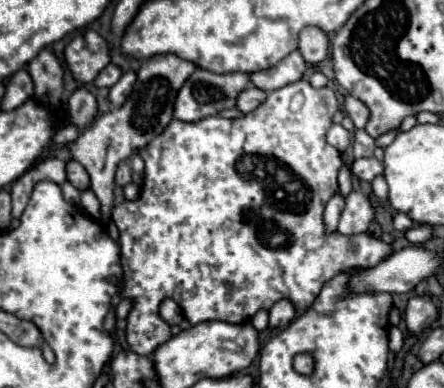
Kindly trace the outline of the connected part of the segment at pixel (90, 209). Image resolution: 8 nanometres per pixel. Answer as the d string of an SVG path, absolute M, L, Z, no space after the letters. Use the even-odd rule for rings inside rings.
M84 189L84 191L80 193L80 205L82 205L82 209L84 209L90 217L94 217L94 219L100 217L100 203L98 203L98 199L94 197L94 193L92 193L90 189Z

